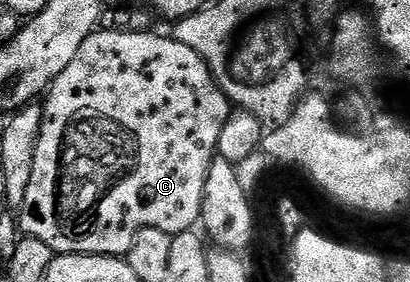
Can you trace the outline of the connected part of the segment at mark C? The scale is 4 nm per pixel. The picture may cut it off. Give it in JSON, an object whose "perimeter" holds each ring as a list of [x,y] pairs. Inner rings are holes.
{"perimeter":[[[98,29],[91,36],[87,36],[87,40],[83,40],[83,44],[79,48],[79,52],[75,52],[75,60],[71,60],[71,64],[67,64],[67,68],[63,68],[63,72],[49,87],[43,98],[42,112],[42,130],[39,132],[38,148],[35,152],[34,168],[31,173],[31,182],[27,187],[26,199],[19,209],[19,230],[22,235],[34,238],[35,240],[43,240],[43,244],[47,244],[57,254],[108,254],[110,256],[128,255],[131,244],[135,240],[135,236],[143,228],[159,228],[159,232],[167,232],[168,234],[181,234],[184,230],[193,230],[198,223],[201,222],[201,209],[203,208],[203,192],[207,184],[207,172],[213,159],[218,157],[217,145],[219,144],[219,135],[223,133],[223,124],[227,124],[231,113],[231,103],[229,98],[219,88],[219,84],[215,80],[215,76],[211,72],[211,68],[203,60],[203,56],[199,56],[199,52],[195,52],[195,48],[187,48],[187,44],[177,41],[176,37],[169,36],[164,38],[161,34],[132,34],[129,30],[104,30]]]}

